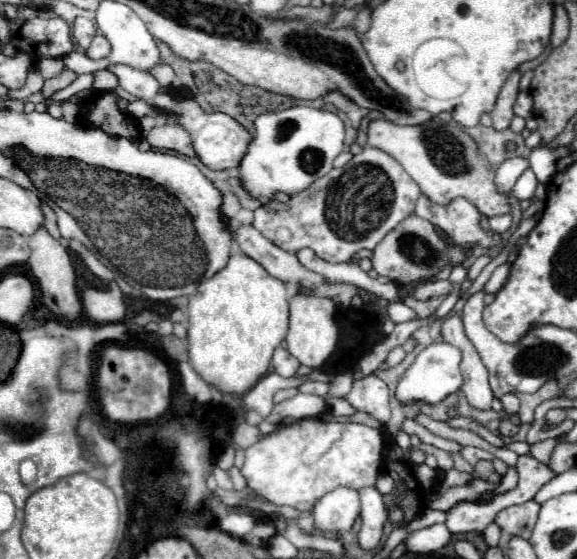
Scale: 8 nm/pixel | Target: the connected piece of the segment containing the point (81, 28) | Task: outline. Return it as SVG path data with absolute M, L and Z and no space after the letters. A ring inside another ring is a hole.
M77 17L75 23L73 23L73 37L77 41L77 45L81 45L83 49L87 49L95 37L97 29L95 29L95 23L85 19L85 17Z

